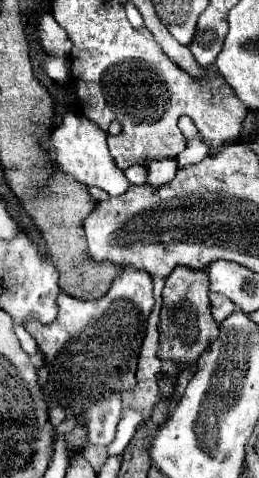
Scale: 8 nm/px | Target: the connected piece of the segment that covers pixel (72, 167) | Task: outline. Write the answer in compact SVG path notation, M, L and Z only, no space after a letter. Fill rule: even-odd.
M65 115L63 123L55 127L53 131L53 145L57 151L57 163L59 167L73 175L77 181L83 181L87 187L99 187L103 191L107 191L109 195L121 195L127 191L129 181L125 177L125 173L115 165L109 149L107 149L107 141L105 141L105 133L95 127L93 121L89 121L83 115Z

